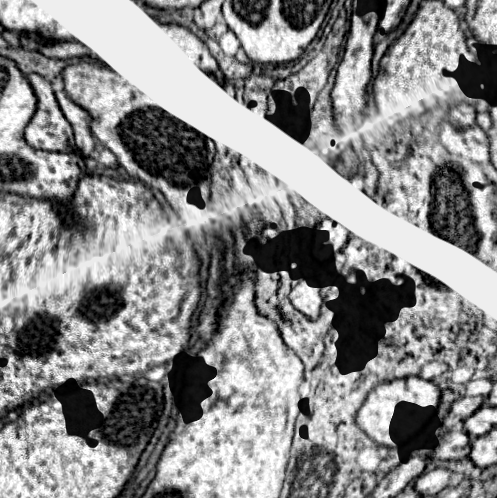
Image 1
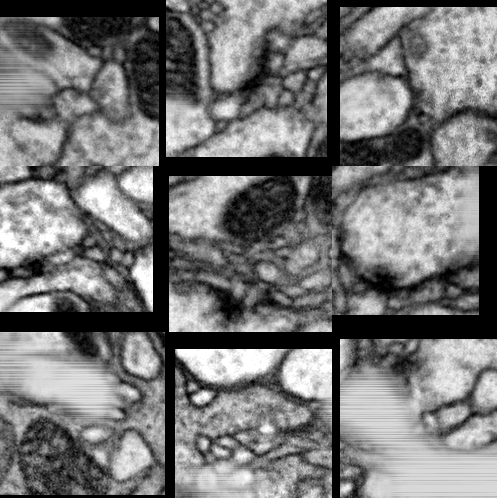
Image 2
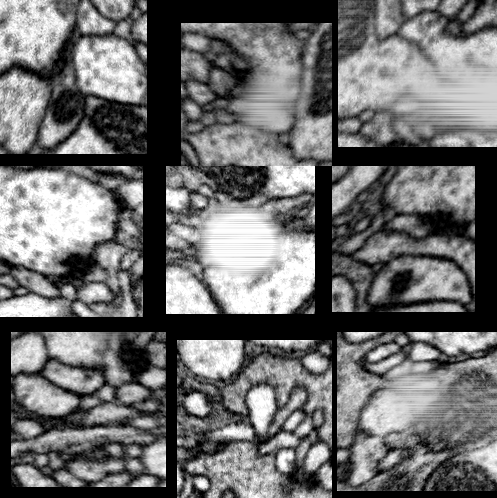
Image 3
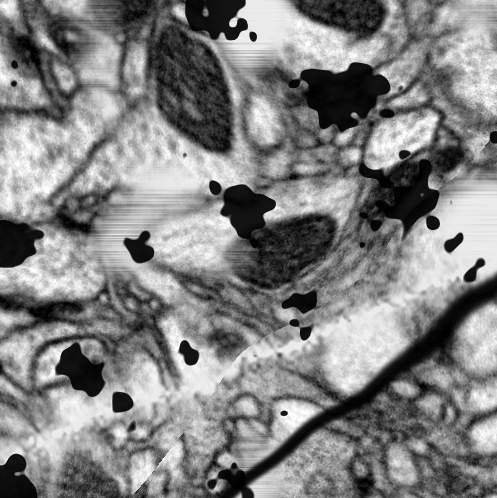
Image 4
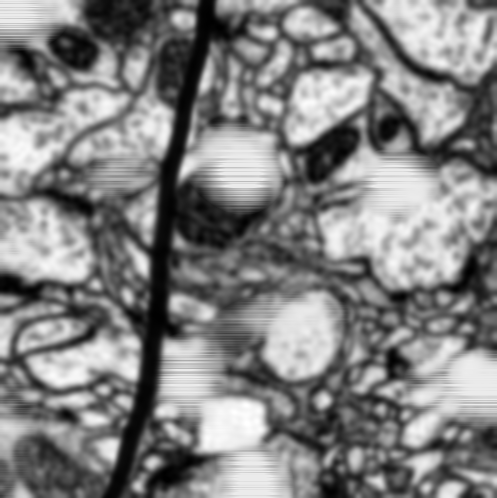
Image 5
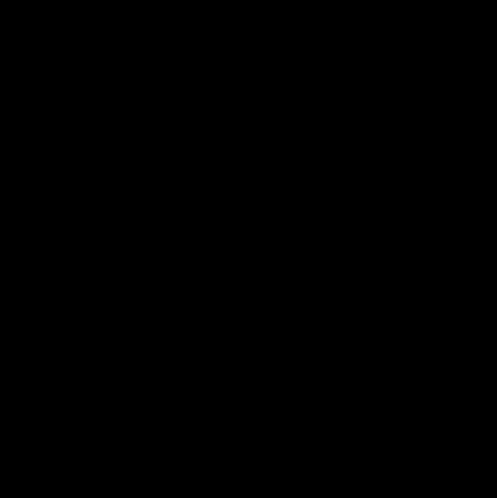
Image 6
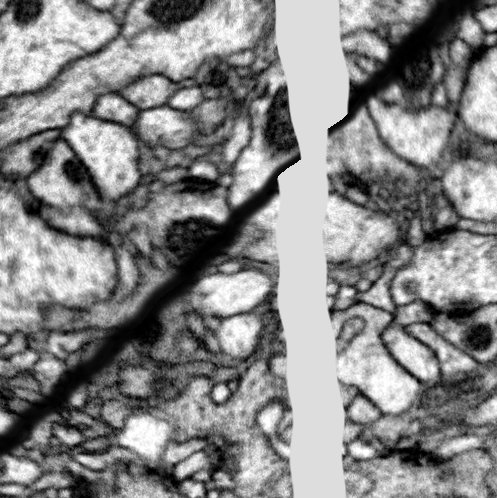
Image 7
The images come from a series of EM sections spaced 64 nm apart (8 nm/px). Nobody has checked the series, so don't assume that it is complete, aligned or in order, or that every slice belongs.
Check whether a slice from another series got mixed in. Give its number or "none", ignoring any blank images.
1

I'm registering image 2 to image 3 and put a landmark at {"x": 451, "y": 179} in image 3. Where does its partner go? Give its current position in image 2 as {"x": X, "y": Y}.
{"x": 22, "y": 229}

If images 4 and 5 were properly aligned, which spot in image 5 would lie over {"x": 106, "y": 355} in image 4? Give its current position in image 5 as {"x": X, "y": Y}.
{"x": 95, "y": 337}

